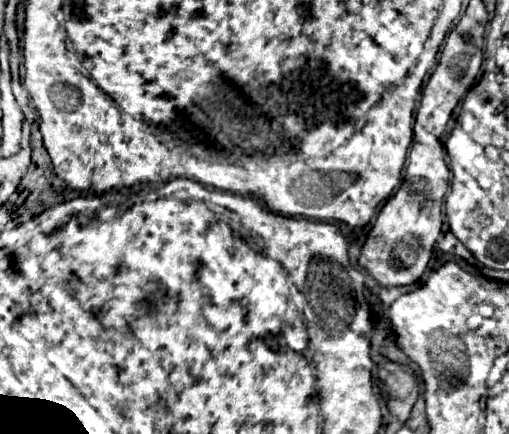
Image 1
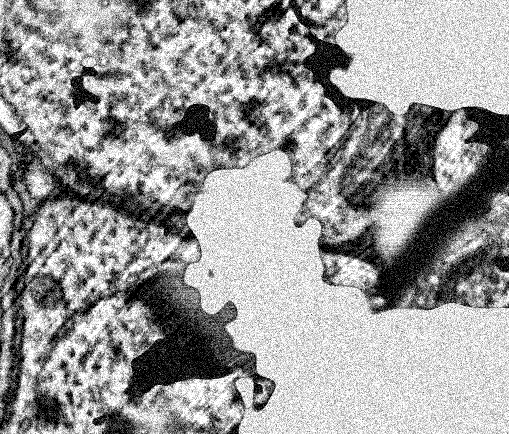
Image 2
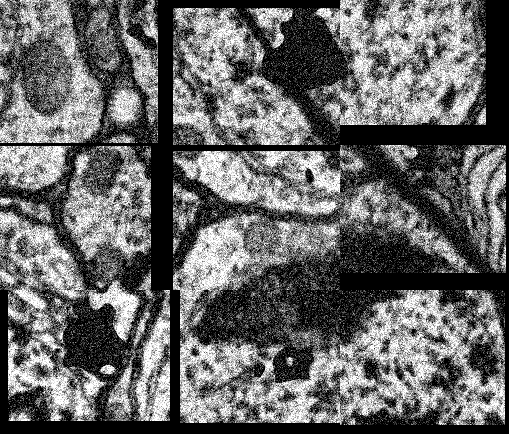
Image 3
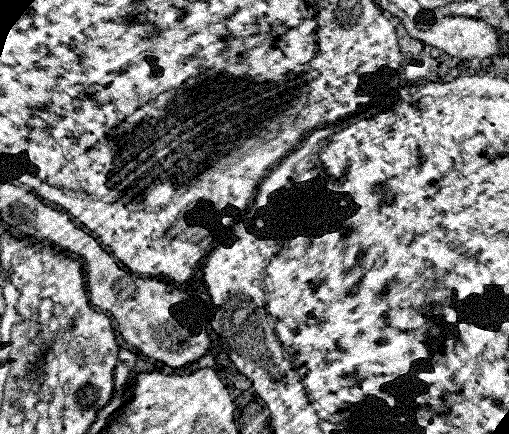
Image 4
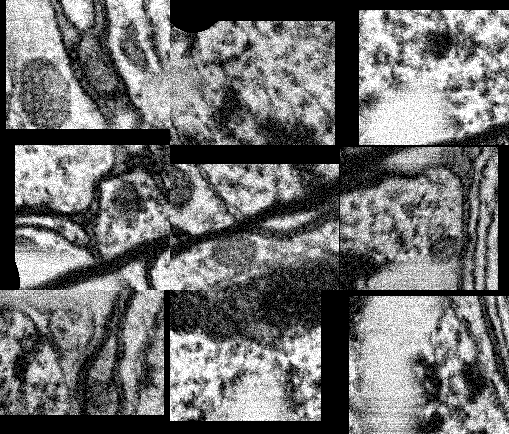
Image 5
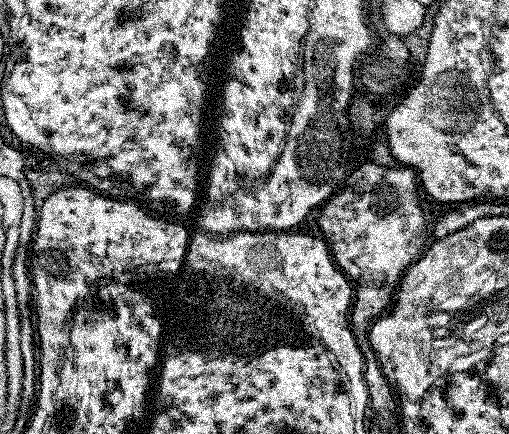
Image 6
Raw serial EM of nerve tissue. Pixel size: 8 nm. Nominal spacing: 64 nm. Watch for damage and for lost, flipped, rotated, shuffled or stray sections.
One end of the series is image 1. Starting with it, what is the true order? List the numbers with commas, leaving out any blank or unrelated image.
1, 4, 2, 6, 5, 3

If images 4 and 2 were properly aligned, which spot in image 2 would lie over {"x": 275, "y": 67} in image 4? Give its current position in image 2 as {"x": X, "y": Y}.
{"x": 141, "y": 315}

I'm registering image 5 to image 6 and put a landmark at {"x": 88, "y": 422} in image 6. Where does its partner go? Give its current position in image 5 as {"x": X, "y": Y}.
{"x": 449, "y": 394}

